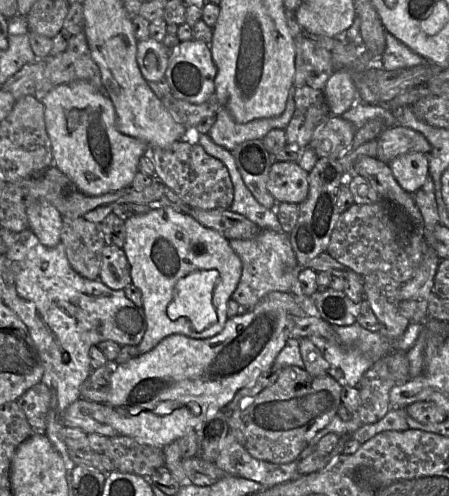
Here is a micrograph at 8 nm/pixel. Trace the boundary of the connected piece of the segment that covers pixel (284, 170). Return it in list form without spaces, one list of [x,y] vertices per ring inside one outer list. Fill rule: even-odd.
[[[275,161],[270,170],[267,189],[277,203],[302,203],[308,196],[308,172],[297,162]]]

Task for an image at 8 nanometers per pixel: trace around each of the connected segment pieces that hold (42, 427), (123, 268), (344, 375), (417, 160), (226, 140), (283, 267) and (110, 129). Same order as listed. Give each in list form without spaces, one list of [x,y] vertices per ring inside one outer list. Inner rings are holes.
[[[43,382],[28,389],[17,400],[34,433],[45,434],[50,401],[51,391]]]
[[[106,245],[102,250],[98,278],[113,290],[123,290],[132,283],[130,265],[122,248]]]
[[[355,322],[349,326],[333,325],[335,341],[329,341],[316,335],[308,338],[321,350],[325,360],[329,363],[328,375],[342,387],[357,387],[362,375],[383,356],[393,351],[407,352],[415,344],[424,327],[423,324],[410,323],[401,337],[388,339],[379,332],[371,332]]]
[[[422,152],[401,154],[389,165],[399,185],[410,194],[421,188],[429,176],[428,156]]]
[[[293,89],[290,91],[284,111],[276,117],[260,118],[247,123],[236,122],[226,108],[220,108],[215,115],[215,123],[208,136],[219,146],[232,151],[237,145],[247,140],[262,138],[272,129],[283,129],[289,124],[294,110]]]
[[[262,229],[252,239],[229,239],[228,242],[242,262],[241,278],[232,294],[232,299],[240,305],[238,314],[246,313],[267,294],[278,291],[291,294],[304,314],[319,315],[312,297],[307,296],[302,290],[298,280],[301,268],[285,232]]]
[[[86,81],[59,85],[40,101],[44,107],[44,120],[52,148],[53,165],[64,173],[87,196],[100,196],[130,187],[138,172],[139,159],[150,147],[142,140],[121,133],[116,126],[116,114],[110,98]]]

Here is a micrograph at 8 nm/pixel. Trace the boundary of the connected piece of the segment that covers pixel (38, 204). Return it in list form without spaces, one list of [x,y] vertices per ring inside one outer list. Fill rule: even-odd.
[[[35,200],[26,207],[29,229],[39,242],[48,247],[60,243],[62,216],[57,209],[46,200]]]

